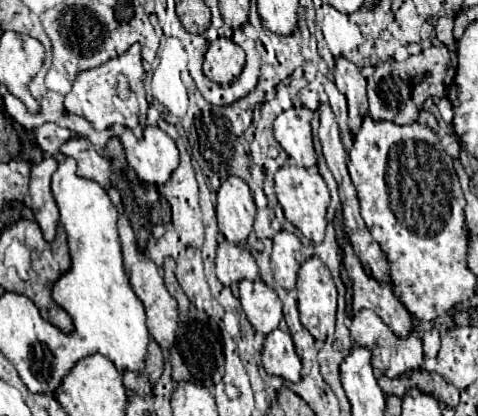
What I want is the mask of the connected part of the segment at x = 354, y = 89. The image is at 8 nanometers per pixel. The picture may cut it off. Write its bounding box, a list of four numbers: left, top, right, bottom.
[335,58,367,134]

